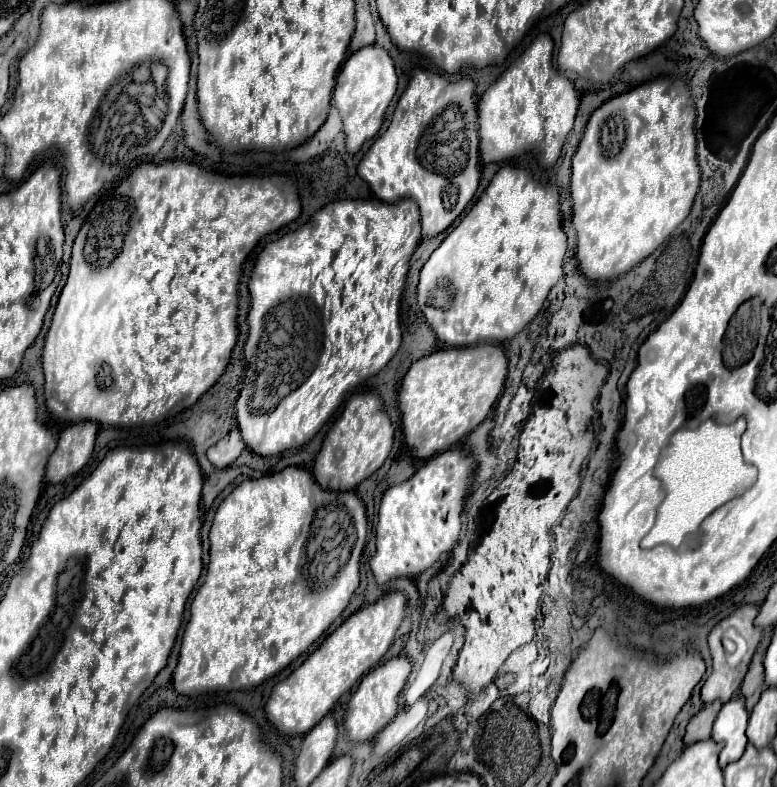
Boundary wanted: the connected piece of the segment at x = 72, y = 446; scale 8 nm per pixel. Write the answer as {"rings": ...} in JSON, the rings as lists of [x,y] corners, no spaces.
{"rings":[[[92,421],[74,423],[58,437],[58,447],[46,463],[44,481],[50,485],[62,483],[66,477],[78,473],[90,459],[98,425]]]}

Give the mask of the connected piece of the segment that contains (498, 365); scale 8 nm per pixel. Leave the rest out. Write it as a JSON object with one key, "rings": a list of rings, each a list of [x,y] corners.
{"rings":[[[484,343],[464,349],[440,349],[412,363],[398,391],[404,441],[418,459],[428,459],[462,441],[490,413],[502,393],[508,361],[498,345]]]}

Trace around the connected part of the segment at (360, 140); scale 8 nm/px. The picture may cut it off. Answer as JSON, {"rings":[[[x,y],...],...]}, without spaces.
{"rings":[[[370,45],[346,59],[346,63],[342,65],[336,77],[334,105],[340,111],[344,133],[346,133],[346,149],[350,153],[358,153],[360,147],[380,131],[384,113],[396,93],[396,87],[398,87],[396,67],[386,49],[378,45]]]}

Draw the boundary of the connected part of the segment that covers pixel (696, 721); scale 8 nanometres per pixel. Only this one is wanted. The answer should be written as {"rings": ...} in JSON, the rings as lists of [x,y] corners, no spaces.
{"rings":[[[714,701],[710,705],[704,705],[702,711],[690,719],[690,723],[686,727],[686,735],[684,735],[684,743],[686,745],[702,741],[702,739],[710,739],[710,735],[712,735],[712,723],[714,723],[720,707],[722,707],[722,703]]]}

